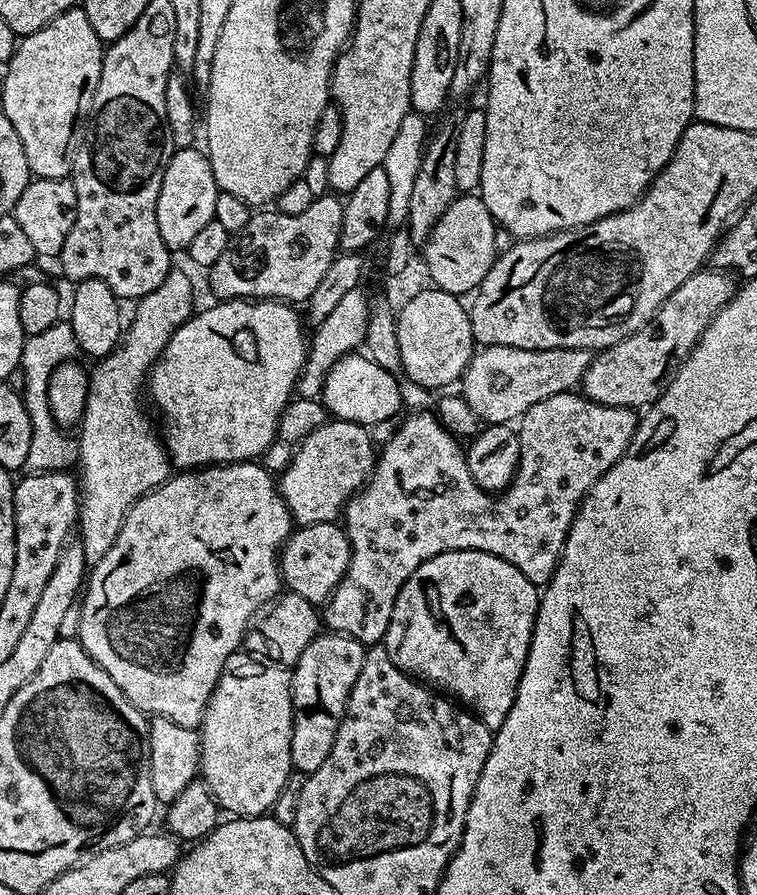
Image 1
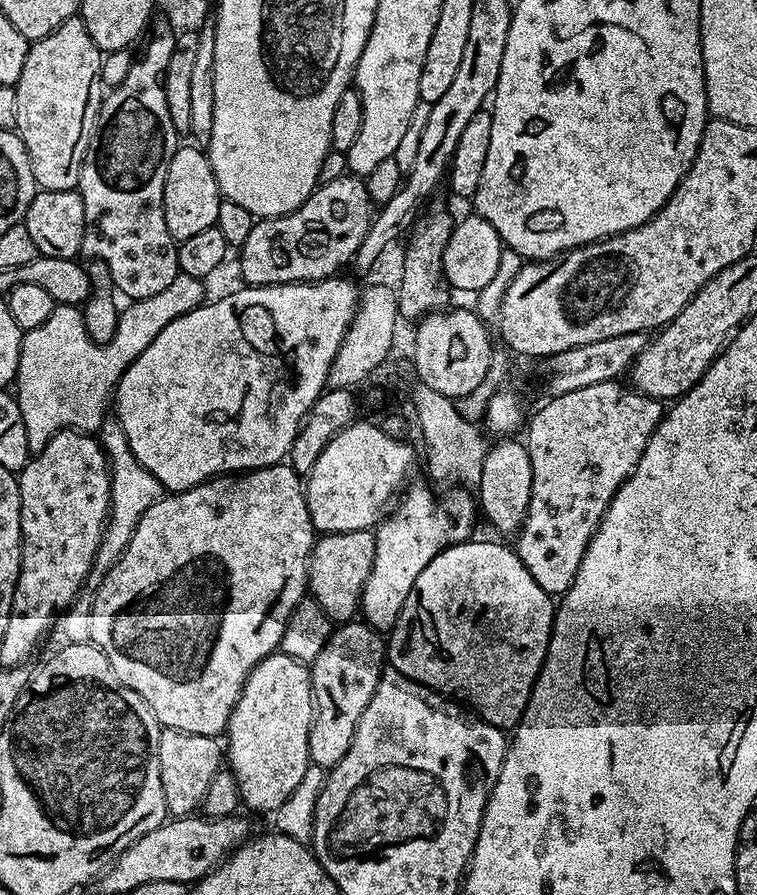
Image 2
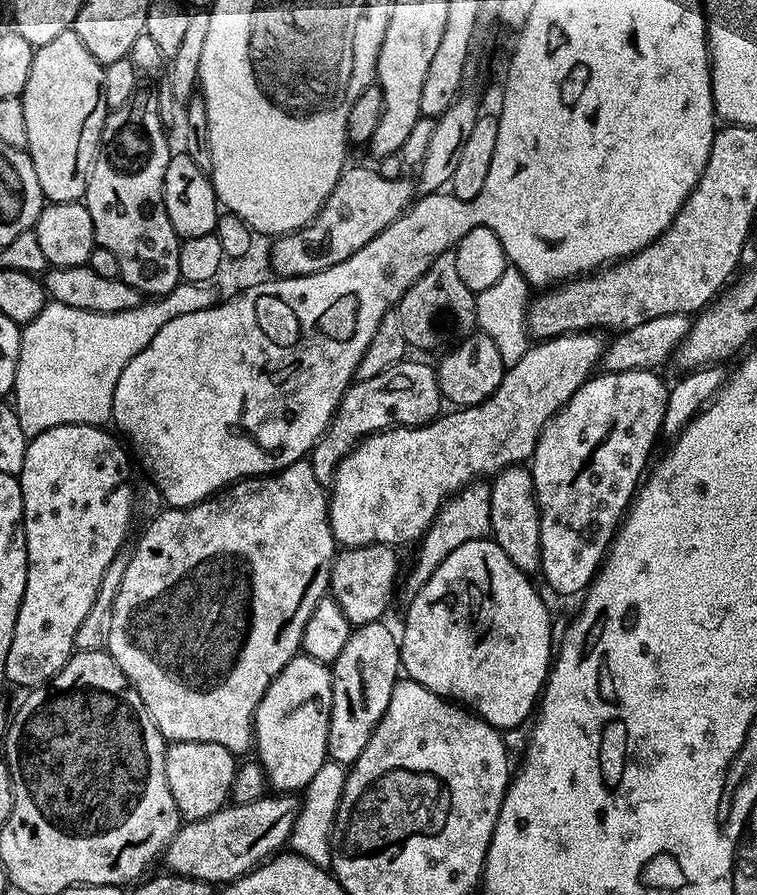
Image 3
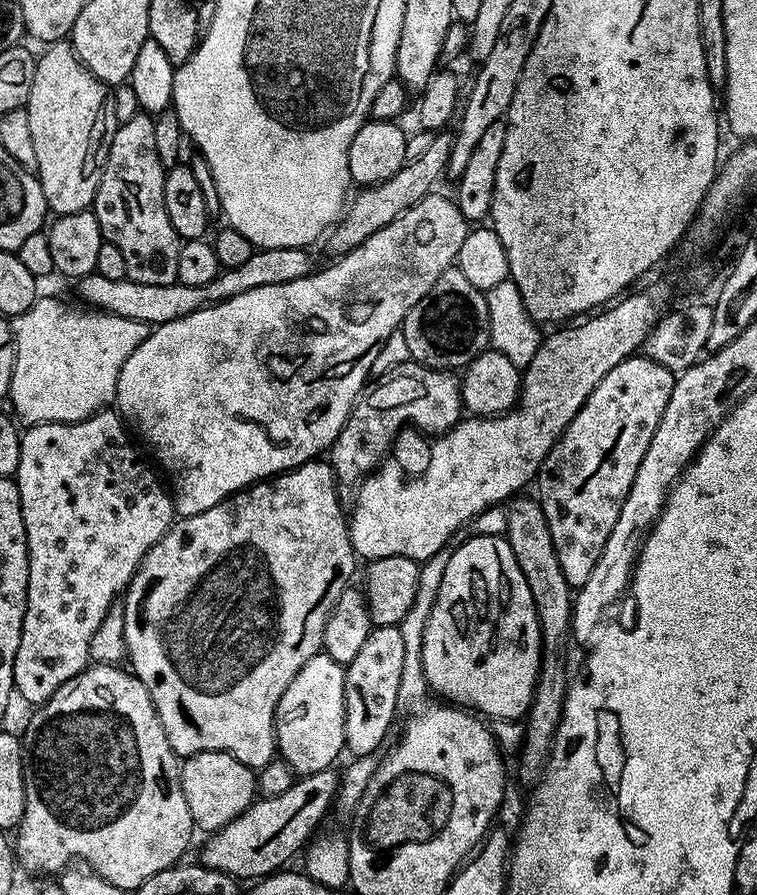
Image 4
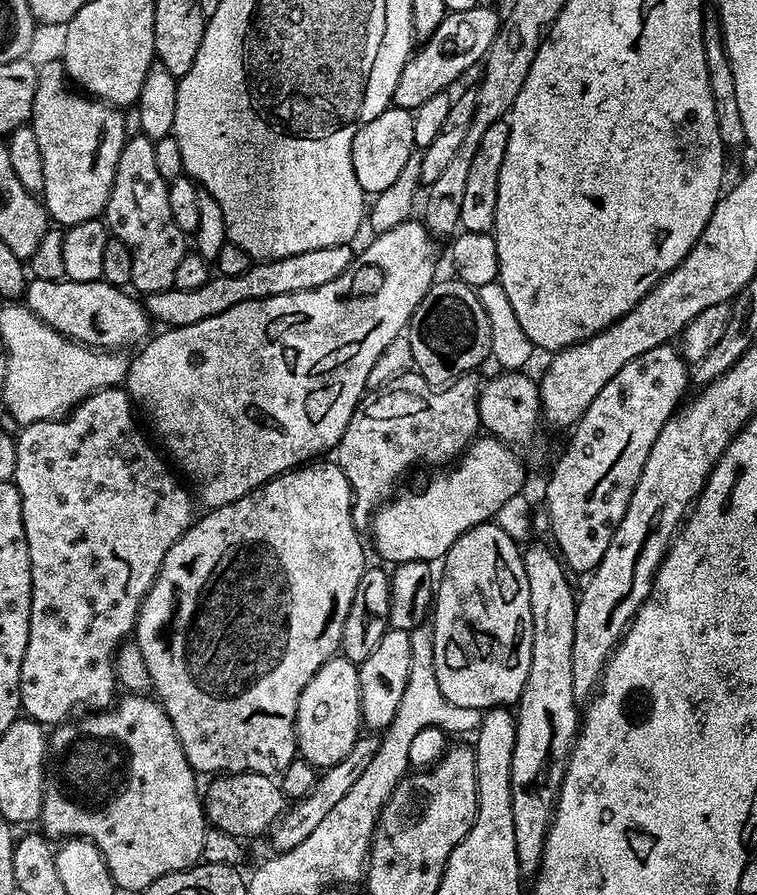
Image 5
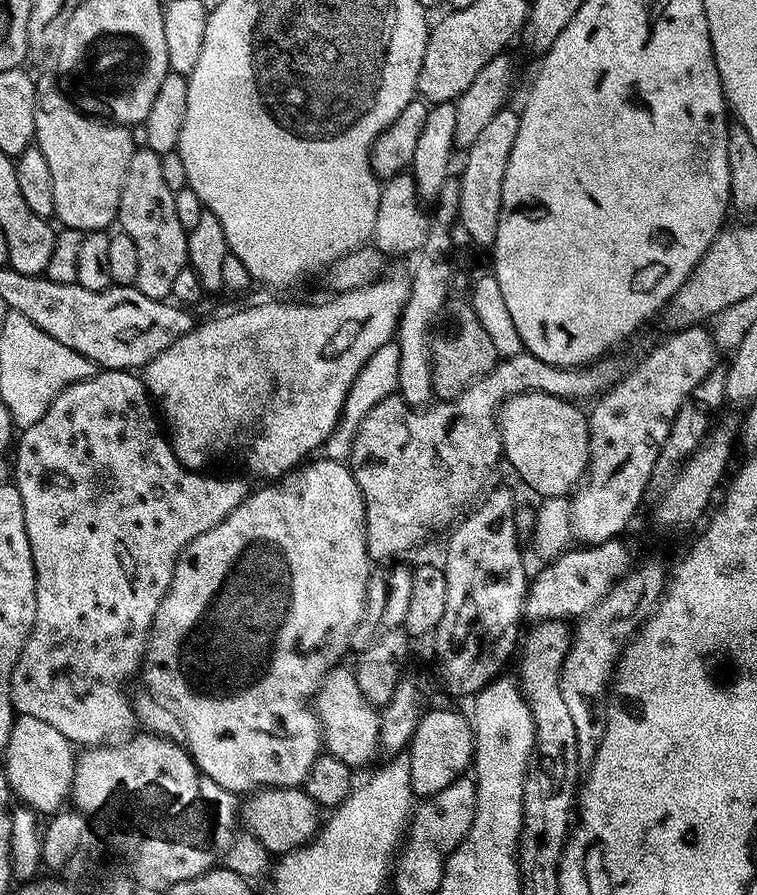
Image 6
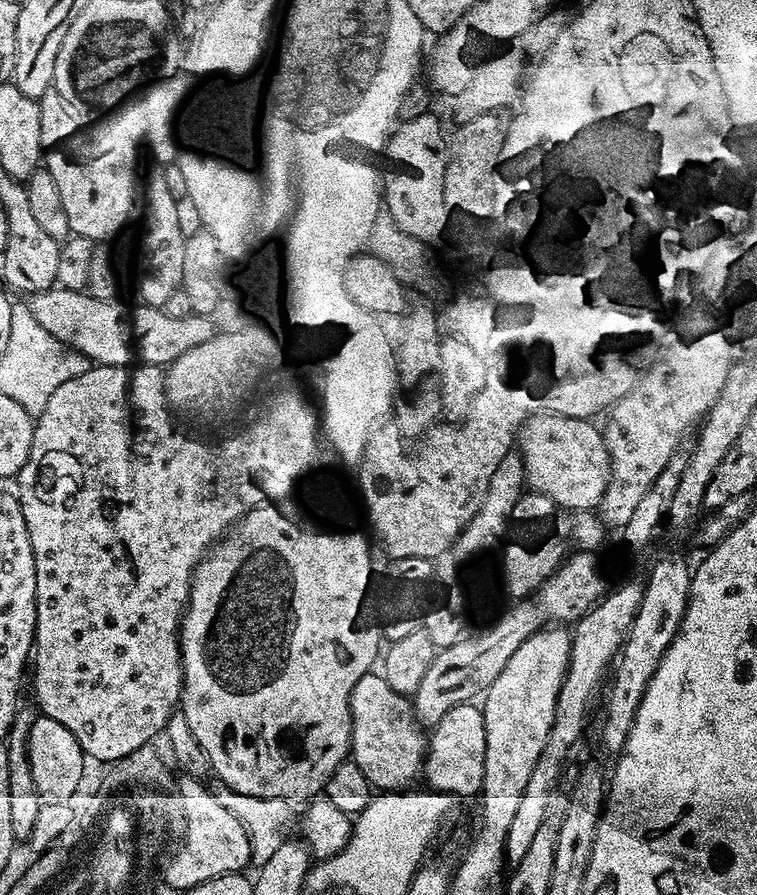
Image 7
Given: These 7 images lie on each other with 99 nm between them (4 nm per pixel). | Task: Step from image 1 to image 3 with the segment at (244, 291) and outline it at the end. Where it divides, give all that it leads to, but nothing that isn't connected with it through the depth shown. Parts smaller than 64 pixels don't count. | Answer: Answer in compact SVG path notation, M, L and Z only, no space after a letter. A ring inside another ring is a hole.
M345 167L330 198L326 198L326 202L320 207L320 213L316 215L315 220L306 227L299 228L297 232L288 232L271 241L271 271L277 277L309 276L315 272L326 270L330 266L338 266L338 262L350 258L350 254L362 250L362 246L366 246L366 242L370 242L378 233L386 230L386 226L390 226L390 222L399 218L405 208L413 203L413 181L411 184L410 181L404 180L403 175L386 176L375 167L372 168Z

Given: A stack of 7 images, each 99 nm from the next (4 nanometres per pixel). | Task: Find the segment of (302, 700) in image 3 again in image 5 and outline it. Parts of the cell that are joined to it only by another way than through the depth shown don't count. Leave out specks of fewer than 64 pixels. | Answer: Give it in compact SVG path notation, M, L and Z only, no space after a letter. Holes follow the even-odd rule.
M342 654L327 660L324 665L306 682L296 707L296 746L301 757L304 757L317 770L323 770L342 762L350 750L354 750L357 740L362 735L360 718L360 670Z

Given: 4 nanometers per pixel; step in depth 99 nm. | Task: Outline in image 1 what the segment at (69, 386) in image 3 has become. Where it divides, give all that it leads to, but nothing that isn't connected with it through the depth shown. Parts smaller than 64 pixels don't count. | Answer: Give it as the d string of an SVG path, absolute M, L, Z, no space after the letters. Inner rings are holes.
M68 322L50 326L50 330L42 330L42 334L34 334L24 341L24 353L20 359L20 368L22 373L24 372L22 395L32 423L30 451L26 454L26 462L23 466L25 473L66 472L77 467L80 459L77 441L73 437L71 440L67 436L69 433L56 423L51 414L50 402L47 400L47 386L51 372L58 365L71 361L77 352L74 332Z

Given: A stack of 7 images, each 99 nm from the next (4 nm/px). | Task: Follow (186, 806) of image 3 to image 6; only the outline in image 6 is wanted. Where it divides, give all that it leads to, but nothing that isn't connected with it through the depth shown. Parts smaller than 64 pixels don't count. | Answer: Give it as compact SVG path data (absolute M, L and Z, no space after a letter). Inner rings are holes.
M262 788L247 797L239 809L239 819L269 854L292 852L303 848L322 827L321 809L299 788Z

